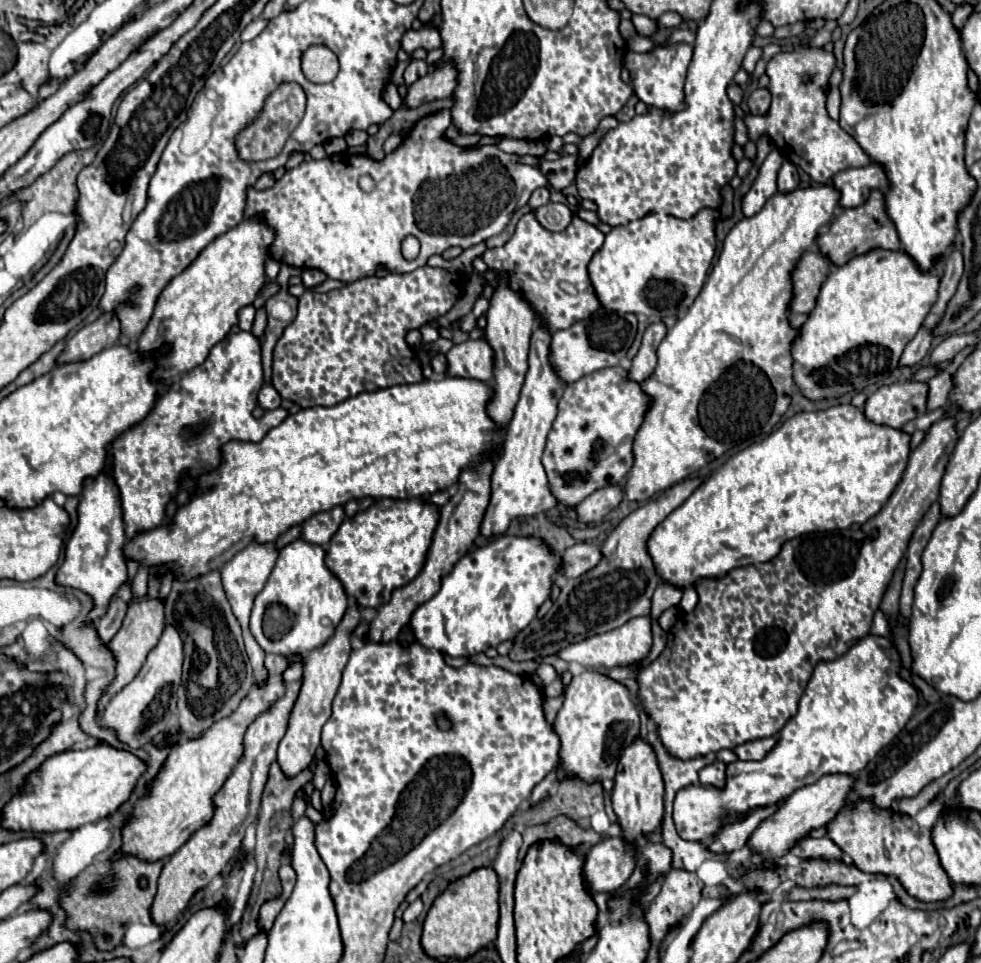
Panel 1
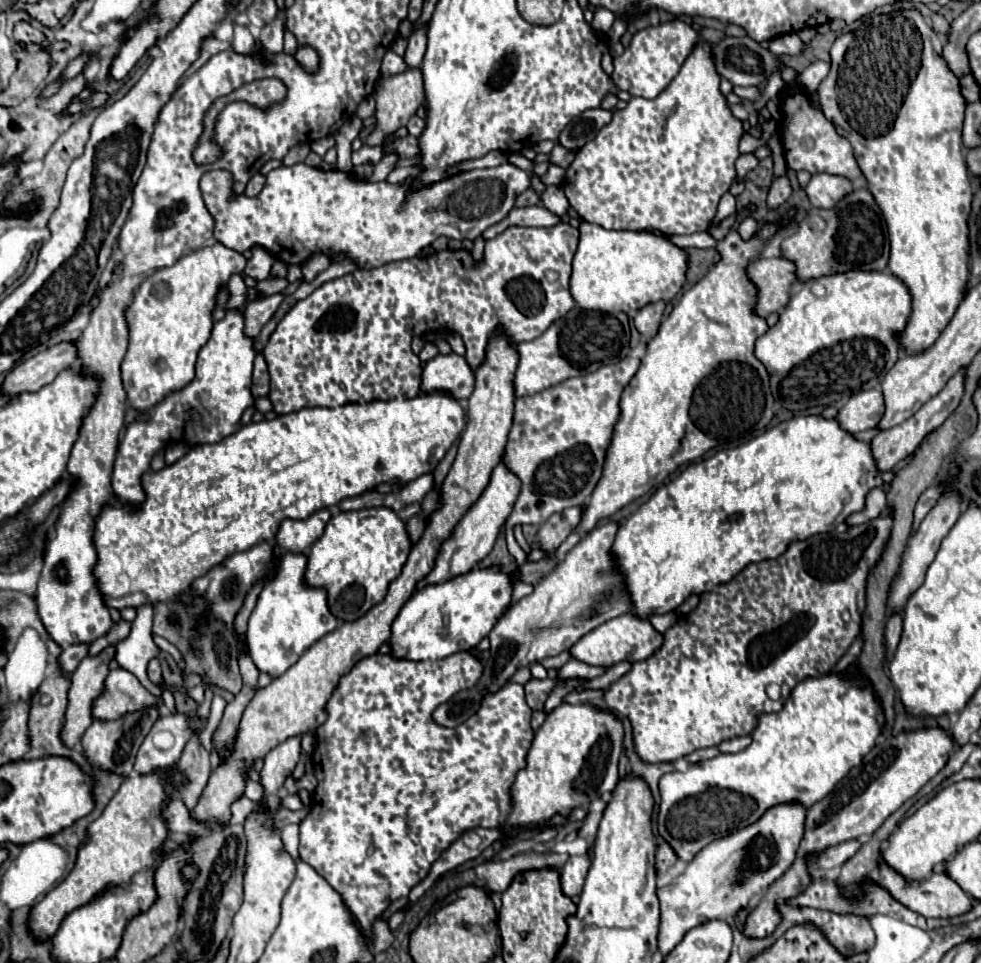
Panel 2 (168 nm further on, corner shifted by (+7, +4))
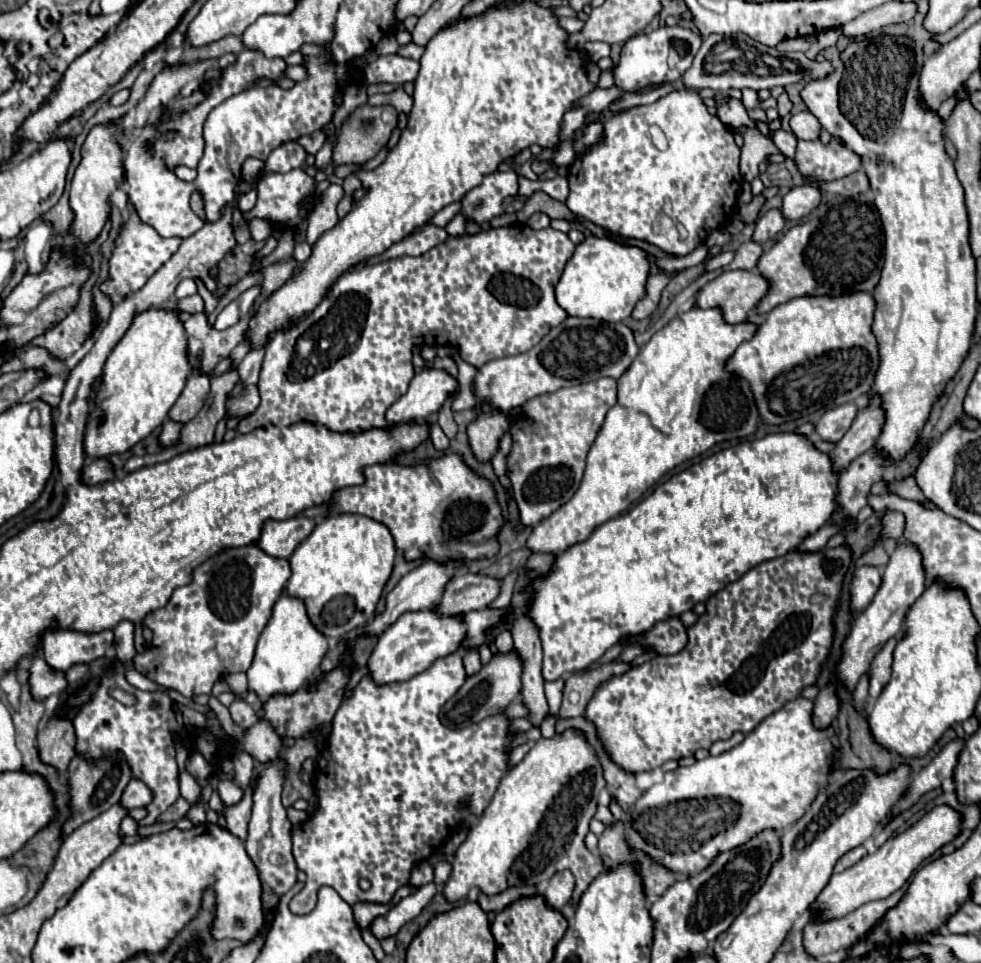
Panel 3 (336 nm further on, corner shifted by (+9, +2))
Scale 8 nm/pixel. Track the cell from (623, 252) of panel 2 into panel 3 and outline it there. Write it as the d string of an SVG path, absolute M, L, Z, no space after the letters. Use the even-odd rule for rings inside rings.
M587 237L577 245L573 257L555 285L557 303L571 317L593 317L599 321L623 321L631 315L635 303L645 297L645 281L649 275L647 253L639 247L625 247L611 239Z

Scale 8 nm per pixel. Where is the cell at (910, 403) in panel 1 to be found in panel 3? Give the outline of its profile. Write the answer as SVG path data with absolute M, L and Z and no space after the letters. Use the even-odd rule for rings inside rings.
M841 405L835 409L829 409L817 423L815 423L815 431L823 441L839 441L847 429L851 427L855 415L857 415L857 407L855 405Z

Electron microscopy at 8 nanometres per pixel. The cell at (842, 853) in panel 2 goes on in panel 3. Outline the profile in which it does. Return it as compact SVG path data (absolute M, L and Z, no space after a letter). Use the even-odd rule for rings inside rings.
M861 845L861 847L855 847L855 849L851 849L849 853L845 853L839 861L837 861L837 865L835 865L835 873L841 873L843 869L849 869L851 865L855 865L857 861L861 861L863 857L867 855L867 849Z

